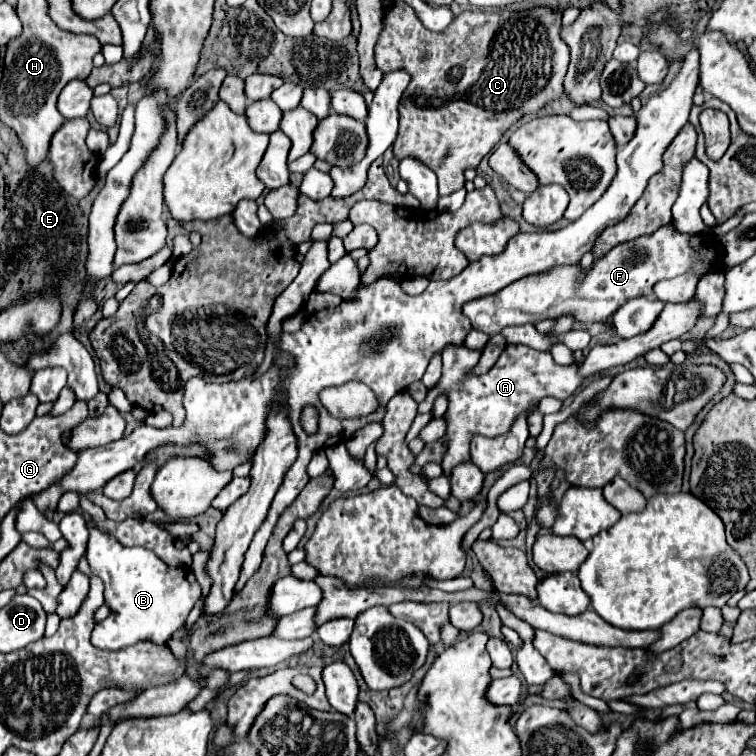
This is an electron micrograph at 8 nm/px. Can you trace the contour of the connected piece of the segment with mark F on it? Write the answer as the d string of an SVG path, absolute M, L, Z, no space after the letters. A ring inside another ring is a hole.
M666 223L650 235L612 247L608 253L594 259L588 269L584 269L580 261L572 265L556 265L544 273L522 277L494 295L468 301L462 311L474 329L490 337L508 325L536 325L544 319L558 319L562 315L572 315L578 323L600 323L610 319L628 299L648 297L652 287L662 279L672 279L684 273L702 277L712 269L722 269L722 257L722 249L714 235L690 235L678 231L672 223Z

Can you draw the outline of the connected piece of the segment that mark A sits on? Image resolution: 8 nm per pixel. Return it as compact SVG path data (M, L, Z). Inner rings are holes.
M692 301L666 303L660 317L646 333L630 337L630 339L622 339L612 345L596 345L584 357L584 361L578 361L574 365L558 365L546 351L534 351L526 345L508 343L502 355L498 357L496 365L486 375L472 373L472 369L476 367L480 359L478 351L472 351L464 345L446 345L446 349L442 351L442 377L432 389L428 389L426 399L418 405L418 407L432 407L436 397L440 395L448 397L448 409L444 413L444 419L446 419L444 437L448 443L446 443L446 451L440 463L444 475L450 477L456 465L470 461L470 441L474 435L498 437L498 435L508 433L520 415L534 413L540 399L544 397L554 397L562 401L568 399L574 391L580 389L584 379L588 379L590 375L602 373L616 365L626 365L670 339L682 337L696 323L698 317L700 317L700 307Z

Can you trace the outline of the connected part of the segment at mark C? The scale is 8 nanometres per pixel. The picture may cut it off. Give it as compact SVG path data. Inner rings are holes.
M396 1L392 5L392 9L384 15L384 29L382 29L382 35L380 35L378 45L376 45L376 63L382 71L390 71L390 67L402 67L412 75L412 81L410 81L410 85L408 85L408 89L406 89L406 93L402 95L402 101L400 101L400 131L398 131L398 137L394 141L394 155L398 159L416 157L426 167L430 167L438 175L440 195L450 195L450 193L462 189L464 187L464 169L466 167L476 167L480 163L480 159L498 145L504 131L512 123L516 123L522 115L538 111L546 103L556 101L562 95L562 79L566 75L566 67L568 67L570 59L568 59L568 45L560 39L560 19L562 19L560 11L548 9L548 7L534 7L534 9L528 9L528 11L510 11L510 9L496 9L496 11L486 11L486 13L484 11L476 11L476 13L474 11L464 11L462 15L458 15L452 21L452 25L446 31L434 33L434 31L430 31L422 25L422 21L416 17L414 9L408 3Z

